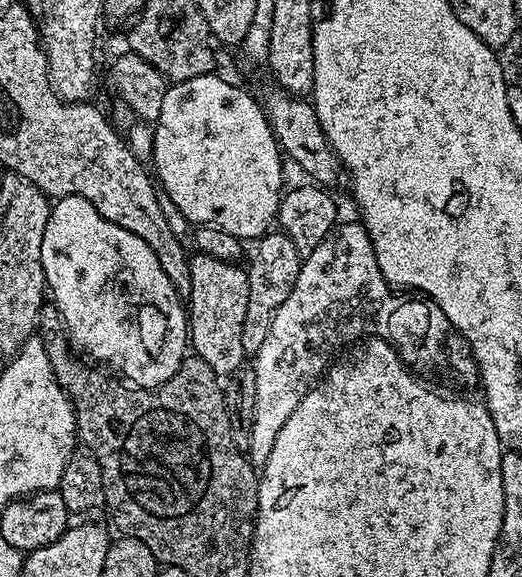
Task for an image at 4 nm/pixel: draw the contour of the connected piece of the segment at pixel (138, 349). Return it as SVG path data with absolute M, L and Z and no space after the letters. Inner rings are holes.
M77 196L60 198L52 205L51 215L45 224L45 236L41 240L41 264L50 301L58 308L66 331L74 331L74 339L78 343L114 355L121 362L122 377L144 390L153 390L165 384L177 373L189 350L189 314L184 303L183 306L179 303L182 302L181 295L175 291L169 276L161 272L161 264L157 264L157 256L153 256L153 248L149 248L149 244L145 244L141 236L133 236L133 232L105 220L97 212L97 208L89 204L89 200ZM87 276L99 276L99 284L87 286ZM135 306L139 306L141 316L133 316L131 320L133 324L141 326L131 332L127 332L125 328L125 334L121 336L121 320L127 320L129 312L135 314ZM151 326L153 338L157 338L157 344L153 344L155 348L151 348Z

